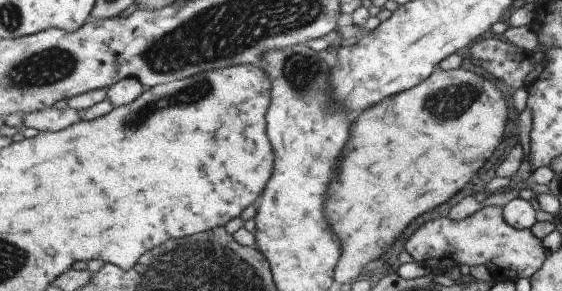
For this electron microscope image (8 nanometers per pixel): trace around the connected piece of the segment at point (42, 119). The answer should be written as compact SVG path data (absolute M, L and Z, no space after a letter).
M67 106L65 110L43 110L43 112L37 112L37 114L29 114L25 116L25 126L27 128L35 128L39 132L61 132L61 130L67 130L75 124L81 124L83 112Z

